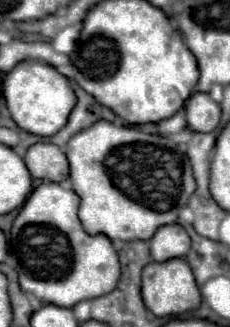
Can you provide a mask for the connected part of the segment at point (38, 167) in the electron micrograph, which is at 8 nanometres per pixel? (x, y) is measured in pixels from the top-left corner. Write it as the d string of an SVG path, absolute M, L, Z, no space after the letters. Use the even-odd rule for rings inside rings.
M38 142L28 148L24 162L32 174L32 178L46 182L64 182L68 178L68 160L66 154L54 146Z

